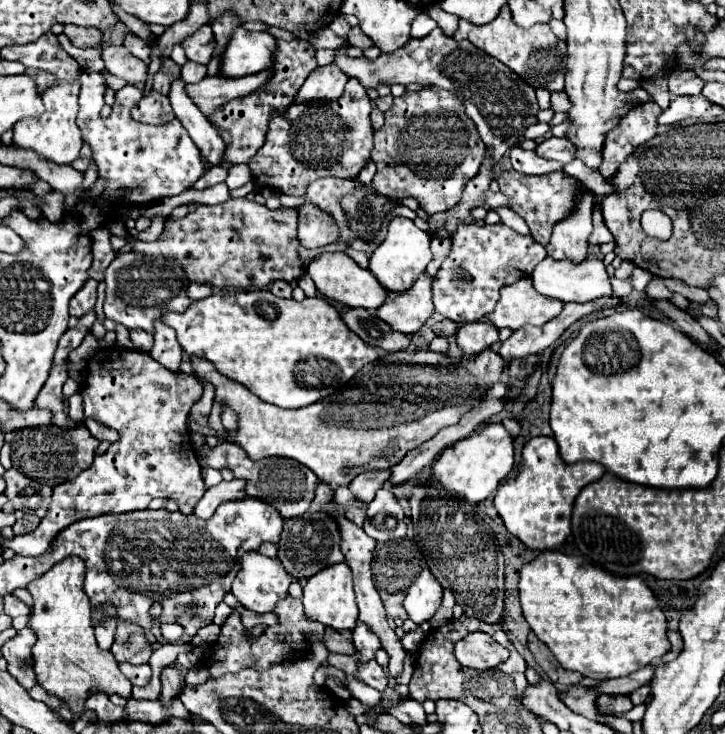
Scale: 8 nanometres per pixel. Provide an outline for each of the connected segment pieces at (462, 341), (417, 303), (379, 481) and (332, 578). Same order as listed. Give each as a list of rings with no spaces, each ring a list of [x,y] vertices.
[[[487,321],[465,323],[455,331],[455,341],[465,355],[477,355],[479,351],[493,347],[499,341],[499,331]]]
[[[423,273],[407,291],[387,291],[387,301],[377,309],[375,317],[389,323],[395,331],[413,335],[433,313],[431,281]]]
[[[367,471],[367,473],[357,475],[351,481],[349,489],[353,491],[355,497],[359,497],[359,501],[371,503],[375,493],[389,481],[389,477],[391,477],[391,471]]]
[[[337,563],[335,567],[327,567],[327,571],[319,571],[315,579],[307,579],[303,585],[303,607],[305,617],[323,623],[335,631],[353,631],[357,623],[357,601],[353,591],[353,577],[351,569],[345,563]]]

